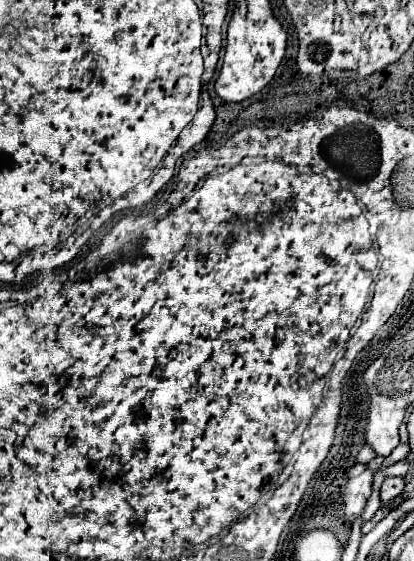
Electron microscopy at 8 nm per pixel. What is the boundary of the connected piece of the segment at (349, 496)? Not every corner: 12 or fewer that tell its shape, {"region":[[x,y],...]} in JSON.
{"region":[[373,469],[347,483],[345,515],[355,521],[371,495]]}

